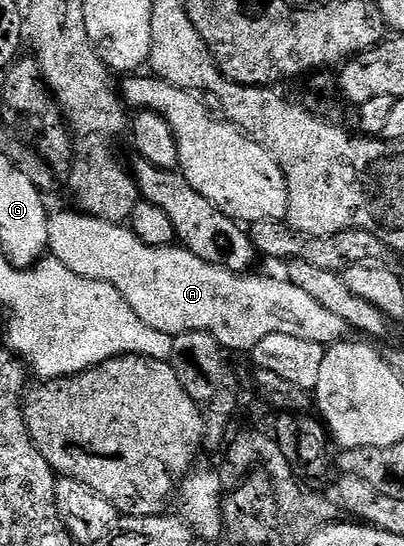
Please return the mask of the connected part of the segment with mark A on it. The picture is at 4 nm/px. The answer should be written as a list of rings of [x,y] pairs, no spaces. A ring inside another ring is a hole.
[[[81,212],[74,214],[50,214],[48,224],[48,250],[53,258],[60,260],[64,268],[76,272],[76,276],[84,276],[88,280],[96,280],[104,284],[112,284],[120,296],[148,324],[148,328],[156,328],[156,332],[164,332],[171,336],[184,332],[208,332],[216,336],[216,340],[227,351],[246,350],[252,352],[260,340],[267,336],[296,336],[296,340],[312,340],[312,344],[320,344],[327,348],[335,342],[347,337],[348,327],[340,316],[327,312],[317,300],[312,300],[296,284],[287,282],[285,277],[257,278],[254,272],[234,274],[224,266],[213,266],[200,260],[192,252],[181,245],[152,248],[141,242],[125,225],[117,222],[104,222],[99,218],[89,217]]]

